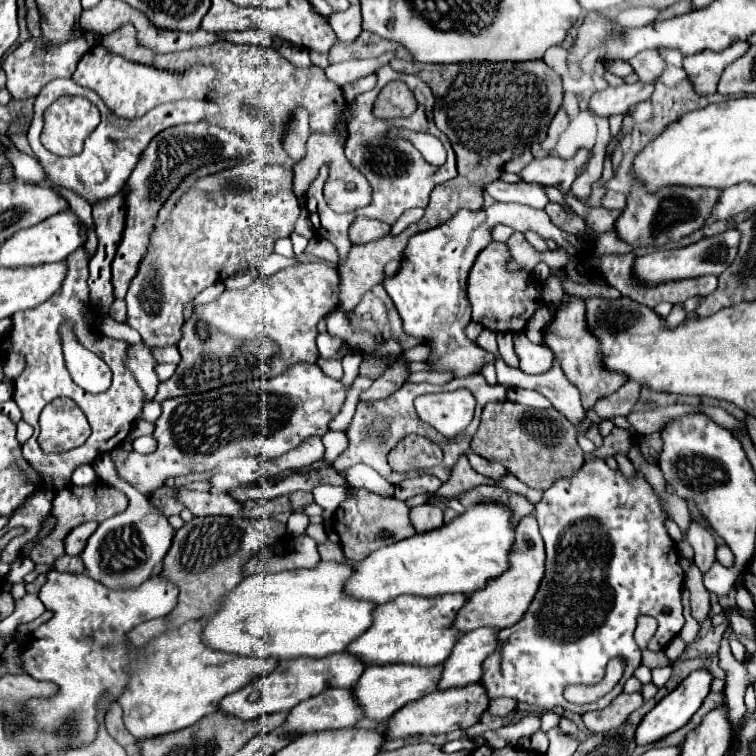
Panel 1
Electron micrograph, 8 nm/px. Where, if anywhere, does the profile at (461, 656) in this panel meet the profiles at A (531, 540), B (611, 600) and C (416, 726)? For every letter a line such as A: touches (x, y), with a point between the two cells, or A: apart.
A: touches (481, 627)
B: touches (490, 655)
C: touches (459, 686)

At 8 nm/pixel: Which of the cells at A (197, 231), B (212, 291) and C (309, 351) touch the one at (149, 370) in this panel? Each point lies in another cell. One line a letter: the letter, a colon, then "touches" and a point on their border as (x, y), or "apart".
A: touches (147, 344)
B: apart
C: touches (156, 390)

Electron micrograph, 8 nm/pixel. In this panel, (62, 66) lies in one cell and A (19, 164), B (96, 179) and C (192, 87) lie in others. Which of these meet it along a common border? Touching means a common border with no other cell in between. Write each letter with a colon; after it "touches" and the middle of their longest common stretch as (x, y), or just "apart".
A: apart
B: touches (49, 82)
C: touches (79, 61)

